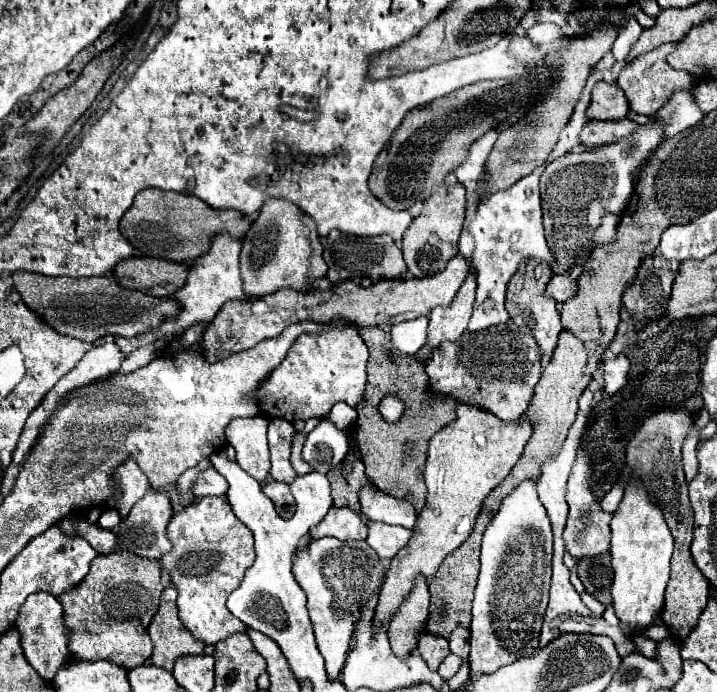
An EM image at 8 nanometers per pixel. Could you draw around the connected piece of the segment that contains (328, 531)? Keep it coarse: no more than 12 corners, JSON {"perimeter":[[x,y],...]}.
{"perimeter":[[331,507],[309,529],[309,541],[367,537],[367,525],[349,507]]}

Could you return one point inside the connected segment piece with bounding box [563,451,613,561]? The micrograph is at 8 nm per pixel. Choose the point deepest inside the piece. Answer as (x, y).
(587, 533)

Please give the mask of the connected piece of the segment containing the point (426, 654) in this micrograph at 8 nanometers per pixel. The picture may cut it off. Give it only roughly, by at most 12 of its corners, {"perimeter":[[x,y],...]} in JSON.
{"perimeter":[[421,635],[417,651],[437,671],[451,653],[443,637]]}

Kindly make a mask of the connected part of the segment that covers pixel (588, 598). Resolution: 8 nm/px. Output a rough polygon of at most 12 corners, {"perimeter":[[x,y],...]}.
{"perimeter":[[583,591],[581,601],[601,617],[605,607],[591,595]]}

